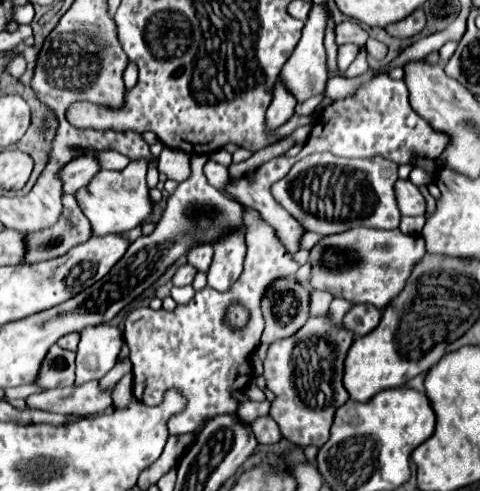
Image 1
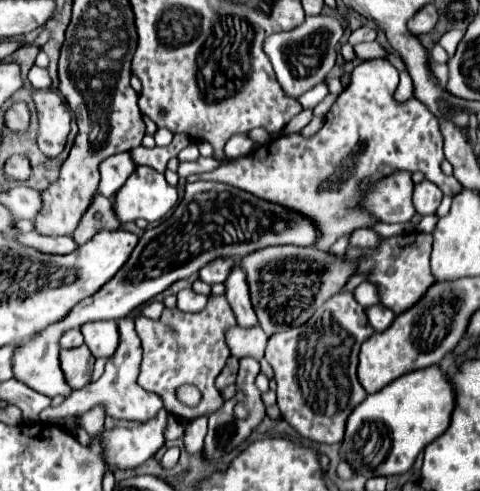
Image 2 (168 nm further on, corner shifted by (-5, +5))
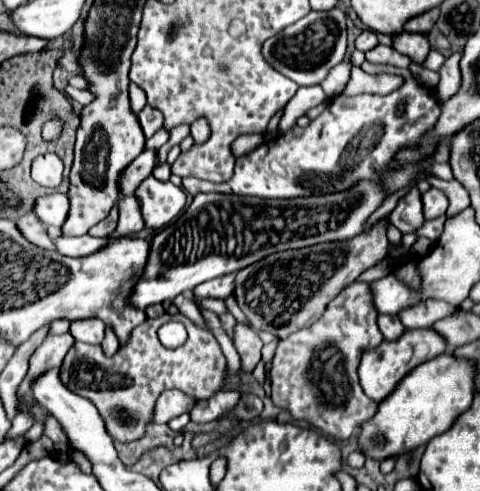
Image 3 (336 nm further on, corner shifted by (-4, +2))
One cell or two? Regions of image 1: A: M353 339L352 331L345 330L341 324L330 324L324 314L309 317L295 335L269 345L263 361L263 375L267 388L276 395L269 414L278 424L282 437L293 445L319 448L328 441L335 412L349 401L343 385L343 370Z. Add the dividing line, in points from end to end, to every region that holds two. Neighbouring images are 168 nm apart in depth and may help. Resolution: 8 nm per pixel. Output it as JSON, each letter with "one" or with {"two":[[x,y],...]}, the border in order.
{"A":"one"}

